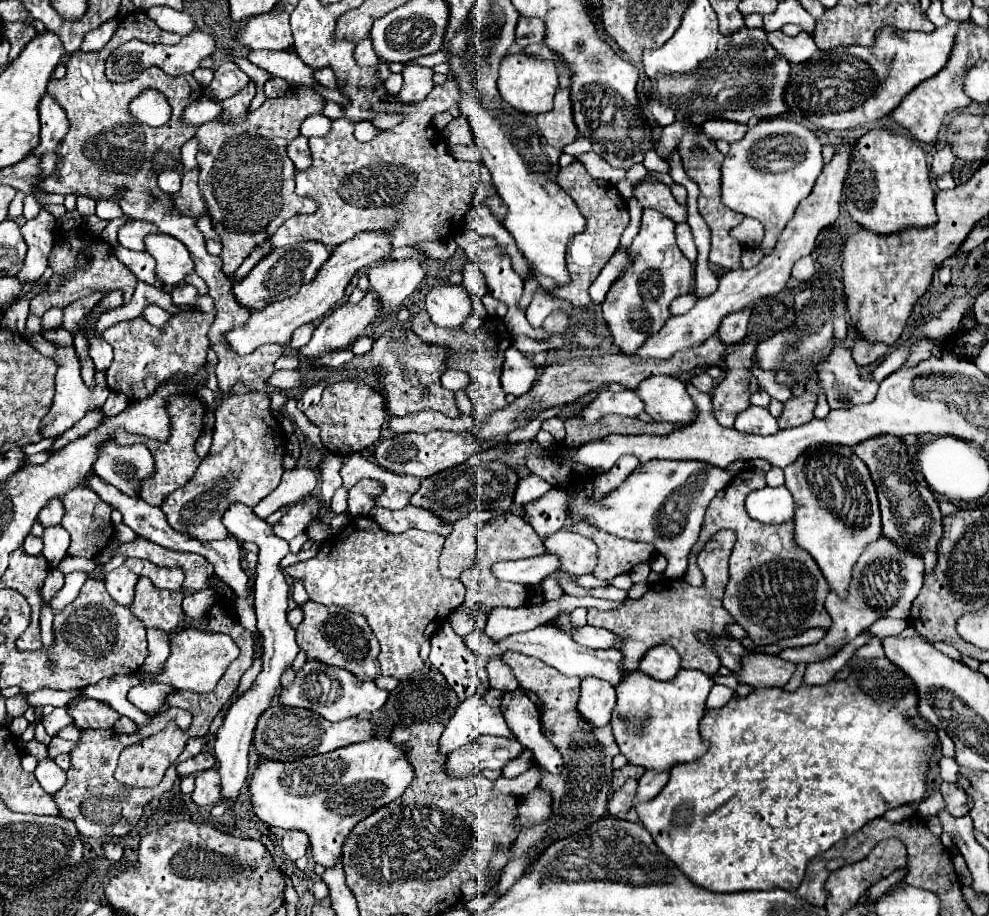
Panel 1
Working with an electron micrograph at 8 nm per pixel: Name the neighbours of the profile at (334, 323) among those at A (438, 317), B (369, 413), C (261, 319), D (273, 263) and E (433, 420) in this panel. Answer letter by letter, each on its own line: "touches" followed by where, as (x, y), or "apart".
A: apart
B: apart
C: touches (328, 313)
D: apart
E: apart

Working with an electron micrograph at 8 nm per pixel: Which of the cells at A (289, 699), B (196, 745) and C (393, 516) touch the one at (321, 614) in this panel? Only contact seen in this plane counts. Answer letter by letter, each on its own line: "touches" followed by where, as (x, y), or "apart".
A: touches (342, 668)
B: apart
C: apart

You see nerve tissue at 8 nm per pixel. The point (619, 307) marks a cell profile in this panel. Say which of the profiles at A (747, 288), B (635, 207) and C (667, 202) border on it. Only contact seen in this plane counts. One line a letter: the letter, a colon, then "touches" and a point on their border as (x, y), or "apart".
A: touches (653, 334)
B: touches (638, 229)
C: touches (663, 214)

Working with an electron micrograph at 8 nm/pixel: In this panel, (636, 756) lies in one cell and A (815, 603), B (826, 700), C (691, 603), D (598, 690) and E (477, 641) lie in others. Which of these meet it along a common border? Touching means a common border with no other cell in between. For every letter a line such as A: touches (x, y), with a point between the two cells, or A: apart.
A: apart
B: touches (701, 739)
C: touches (699, 668)
D: touches (615, 704)
E: touches (622, 681)

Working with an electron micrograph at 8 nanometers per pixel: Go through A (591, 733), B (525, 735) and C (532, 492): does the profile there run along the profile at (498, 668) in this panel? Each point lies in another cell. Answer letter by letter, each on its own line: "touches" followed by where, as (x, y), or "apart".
A: touches (511, 671)
B: touches (510, 691)
C: apart

